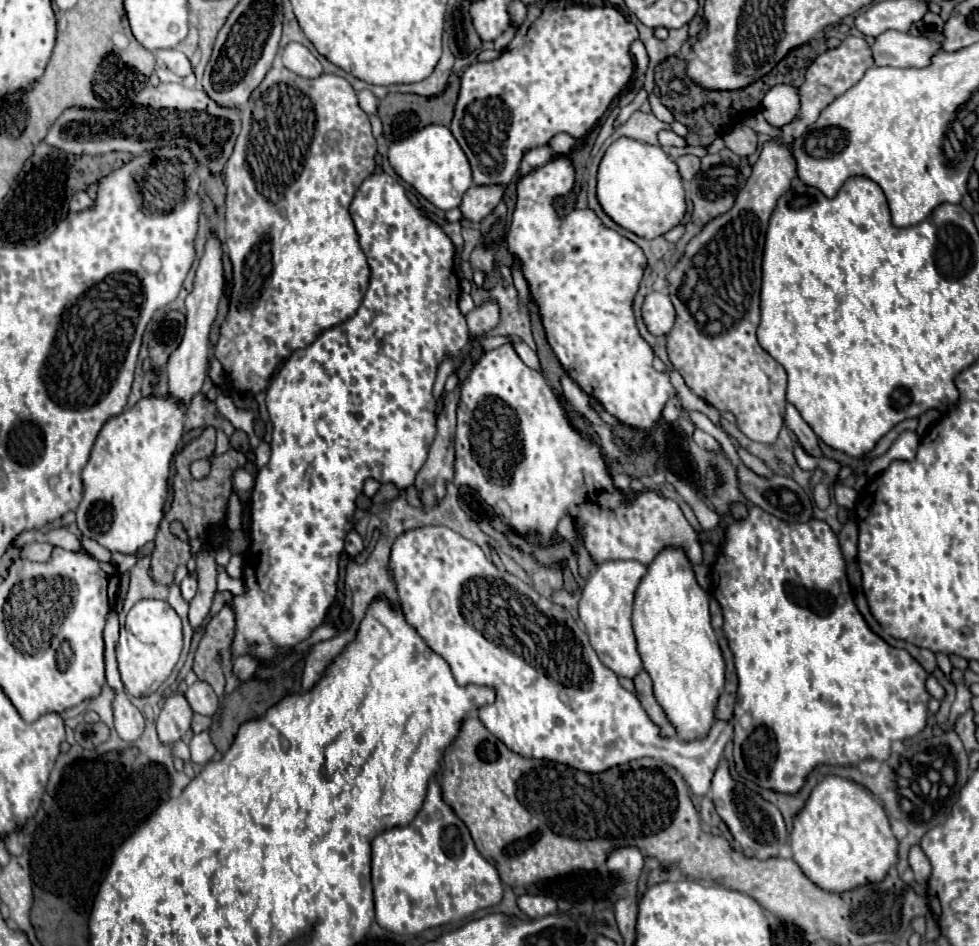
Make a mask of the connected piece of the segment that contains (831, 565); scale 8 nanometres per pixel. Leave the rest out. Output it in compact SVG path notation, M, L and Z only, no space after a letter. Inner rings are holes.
M752 506L744 520L738 520L726 528L726 542L720 550L720 556L712 568L712 594L718 600L724 614L724 634L728 638L730 650L734 654L736 672L738 672L738 702L734 708L734 762L736 770L750 782L756 782L762 788L772 788L784 794L794 794L802 788L806 774L818 764L858 764L866 758L888 760L890 746L896 740L906 740L916 736L926 726L928 700L930 694L926 690L926 670L910 656L908 650L894 648L884 642L878 634L870 630L862 614L858 612L852 590L846 578L846 562L840 550L838 536L832 528L822 520L808 520L804 524L788 524L778 520L772 514L766 514L762 508ZM748 714L750 724L744 728L740 724L740 716Z

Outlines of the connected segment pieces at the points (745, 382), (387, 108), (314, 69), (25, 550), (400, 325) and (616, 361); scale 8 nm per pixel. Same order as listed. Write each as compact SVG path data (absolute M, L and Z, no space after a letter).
M846 36L840 46L822 52L808 68L806 80L798 88L800 96L800 114L780 128L780 136L764 142L758 162L752 166L752 176L748 184L740 190L736 204L722 216L710 220L704 230L694 236L684 252L684 258L672 268L668 274L670 282L670 298L676 308L676 324L668 334L668 354L674 368L684 376L688 388L706 400L710 406L730 412L736 418L738 428L754 442L772 444L778 438L778 432L784 424L782 416L786 410L786 370L778 364L756 340L756 328L760 322L760 278L762 278L762 252L764 252L764 236L768 228L770 214L776 206L776 200L788 192L790 180L796 176L796 160L792 156L792 144L814 120L818 120L820 112L838 96L842 96L848 88L852 88L864 72L874 66L872 50L864 38Z
M452 76L450 86L440 96L424 98L424 96L418 96L418 94L388 94L378 106L378 116L384 124L384 136L390 142L396 142L396 140L402 140L410 134L414 134L416 130L420 130L428 124L434 124L434 122L448 126L450 120L452 120L452 114L454 114L458 92L460 92L460 78Z
M290 42L284 52L282 52L282 62L288 70L292 70L294 74L302 76L302 78L314 78L314 76L322 76L322 64L312 56L312 52L298 44L298 42Z
M34 542L34 544L24 544L20 556L26 560L34 560L34 562L46 562L50 558L50 552L52 552L50 544Z
M374 174L374 176L366 178L354 196L354 202L350 206L350 214L352 214L352 220L356 224L358 236L360 236L360 246L362 246L362 250L368 258L368 264L370 264L370 272L372 272L370 274L370 286L368 286L368 292L364 294L364 300L362 300L358 312L352 318L348 318L346 322L322 332L308 348L294 350L292 356L284 362L282 370L278 370L278 374L272 378L272 384L266 390L266 406L268 406L272 428L274 428L272 456L270 456L270 462L264 468L260 468L254 490L252 490L252 548L246 556L246 572L244 572L246 594L236 596L234 602L230 604L236 612L236 636L232 642L234 656L250 652L254 658L258 658L262 662L280 660L280 658L284 658L288 648L292 648L298 642L302 642L304 638L308 638L324 622L328 606L332 604L332 600L336 596L338 560L340 560L340 552L344 550L344 538L354 528L354 524L352 524L354 502L362 494L364 480L374 478L380 484L386 484L386 482L398 484L400 490L414 484L414 478L416 478L418 470L422 468L422 464L426 462L428 448L430 448L434 434L436 434L436 424L434 424L436 422L436 400L432 396L432 386L436 380L438 364L446 352L452 354L452 358L454 358L468 344L466 318L458 310L460 284L458 284L458 278L456 278L454 266L452 266L454 246L438 224L424 218L414 208L414 204L406 198L404 186L398 180L390 178L388 174Z
M562 154L518 178L518 200L506 244L510 254L520 260L520 268L530 286L532 300L538 304L546 340L564 366L566 374L620 424L640 432L642 436L648 436L656 428L664 404L676 392L668 372L658 372L654 368L654 350L640 336L632 310L632 300L638 292L638 284L646 268L646 256L632 240L620 236L612 228L606 228L592 210L572 210L568 216L560 218L556 212L556 198L568 196L572 188L574 164L568 156Z

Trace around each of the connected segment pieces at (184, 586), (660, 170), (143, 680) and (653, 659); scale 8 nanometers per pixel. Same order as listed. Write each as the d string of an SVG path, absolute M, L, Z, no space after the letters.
M190 574L190 576L186 576L184 580L182 580L182 584L180 584L180 590L182 590L182 598L186 600L186 602L190 602L192 598L194 598L194 594L196 594L196 576L194 574Z
M618 138L606 150L598 168L598 200L604 212L626 230L652 240L678 226L686 214L684 186L678 166L662 146Z
M138 600L118 638L118 668L130 696L148 696L170 676L182 652L182 622L166 600Z
M664 550L648 566L634 600L634 636L644 670L652 678L654 698L666 712L680 740L692 742L708 736L716 722L716 702L724 688L724 658L708 614L710 596L698 586L688 556Z

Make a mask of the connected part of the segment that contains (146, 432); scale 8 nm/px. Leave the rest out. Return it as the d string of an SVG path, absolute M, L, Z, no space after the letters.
M150 394L140 398L132 408L126 408L118 416L112 416L102 426L94 442L90 460L82 470L84 496L80 506L76 508L76 524L84 536L96 540L110 552L120 554L134 554L138 548L154 540L160 520L164 518L170 464L178 448L178 442L182 440L184 434L184 418L186 418L186 406L180 400L176 400L170 394L166 396Z

